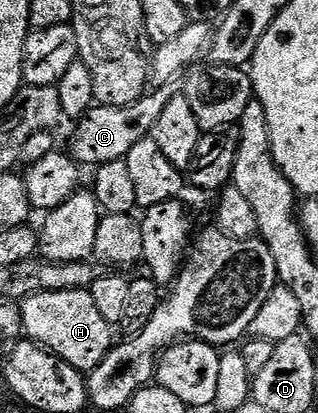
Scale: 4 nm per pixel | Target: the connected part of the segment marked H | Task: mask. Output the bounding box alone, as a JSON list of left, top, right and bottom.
[20,290,111,370]

